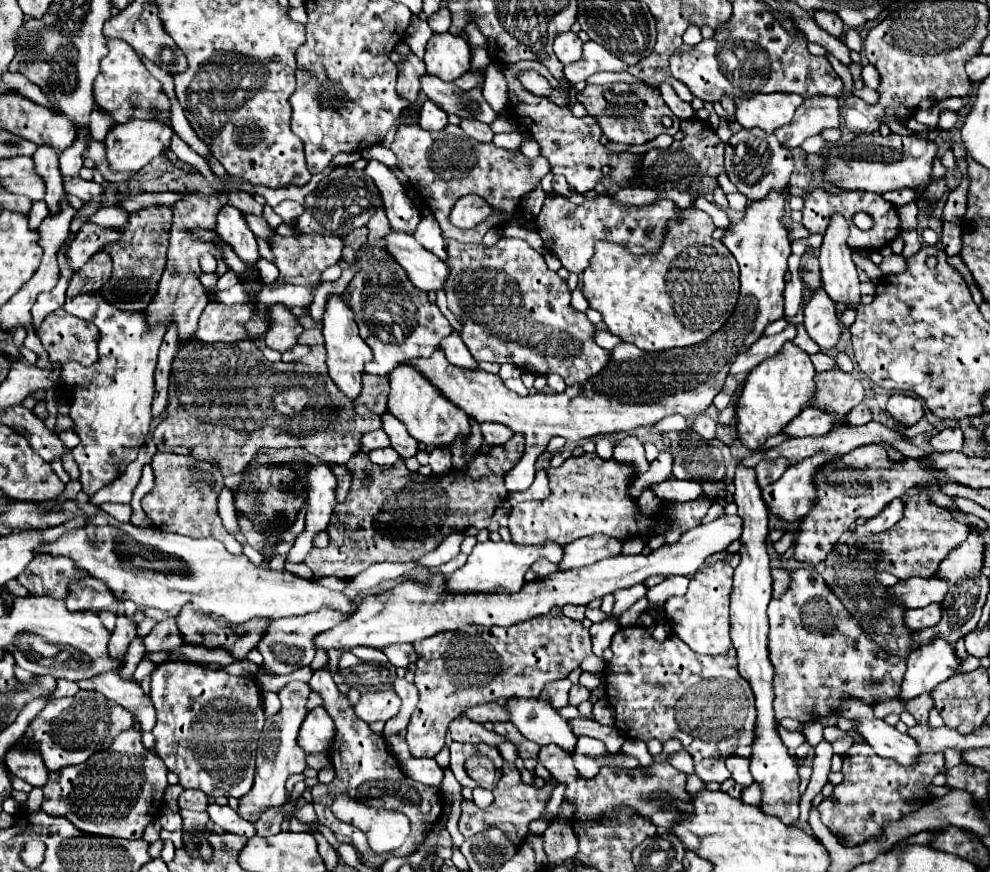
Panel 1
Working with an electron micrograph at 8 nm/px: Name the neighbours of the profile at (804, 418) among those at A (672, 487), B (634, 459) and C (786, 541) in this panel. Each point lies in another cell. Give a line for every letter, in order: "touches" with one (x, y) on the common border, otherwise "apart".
A: apart
B: apart
C: apart

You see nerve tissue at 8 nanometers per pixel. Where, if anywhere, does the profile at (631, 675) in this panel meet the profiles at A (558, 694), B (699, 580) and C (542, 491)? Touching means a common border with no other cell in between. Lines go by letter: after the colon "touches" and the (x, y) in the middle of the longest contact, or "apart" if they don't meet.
A: apart
B: touches (694, 650)
C: apart

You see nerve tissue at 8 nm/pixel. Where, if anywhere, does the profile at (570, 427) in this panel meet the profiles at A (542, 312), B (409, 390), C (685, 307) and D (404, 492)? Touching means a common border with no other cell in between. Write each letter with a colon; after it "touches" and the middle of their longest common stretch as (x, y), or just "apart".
A: touches (594, 374)
B: touches (438, 390)
C: touches (684, 346)
D: touches (504, 482)

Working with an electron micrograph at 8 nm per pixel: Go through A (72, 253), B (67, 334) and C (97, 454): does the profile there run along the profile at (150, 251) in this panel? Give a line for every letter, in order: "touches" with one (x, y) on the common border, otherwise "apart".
A: touches (116, 238)
B: apart
C: touches (121, 309)

